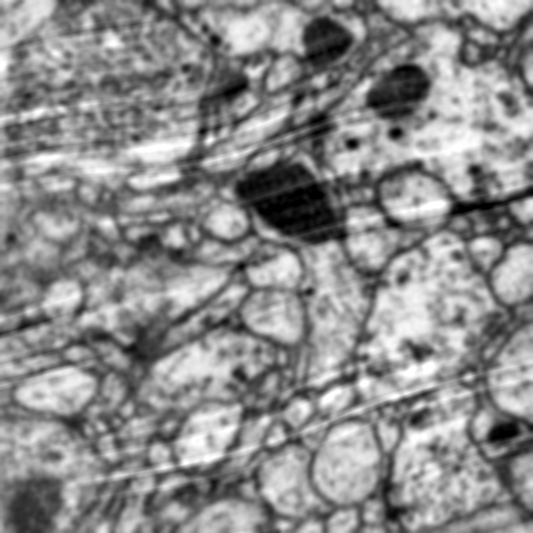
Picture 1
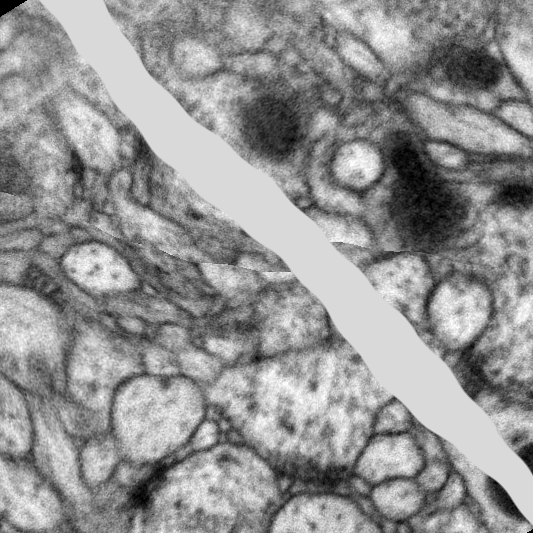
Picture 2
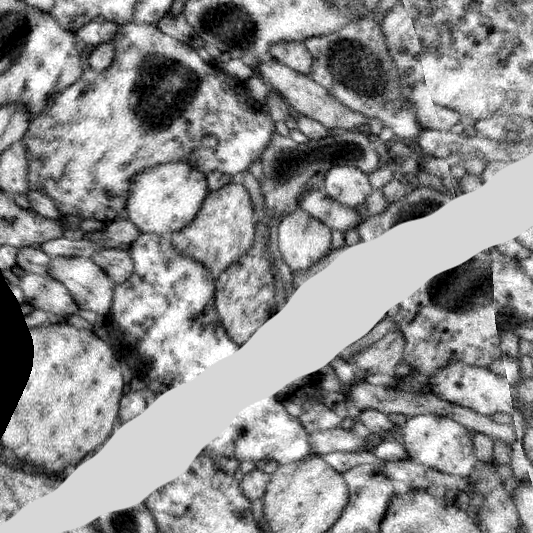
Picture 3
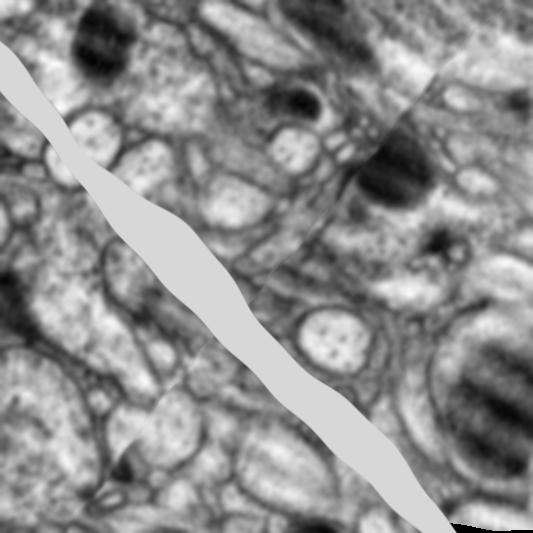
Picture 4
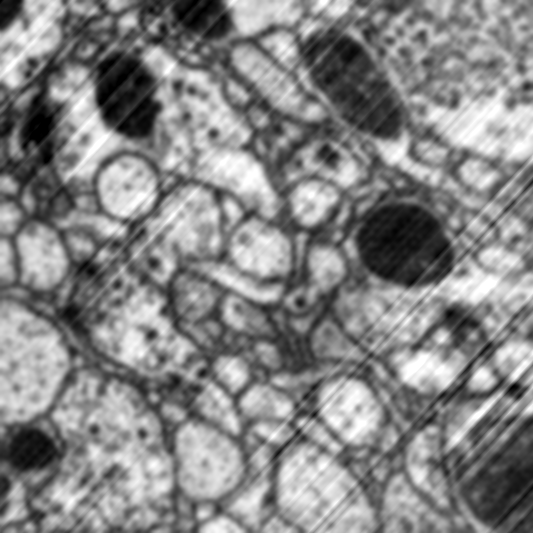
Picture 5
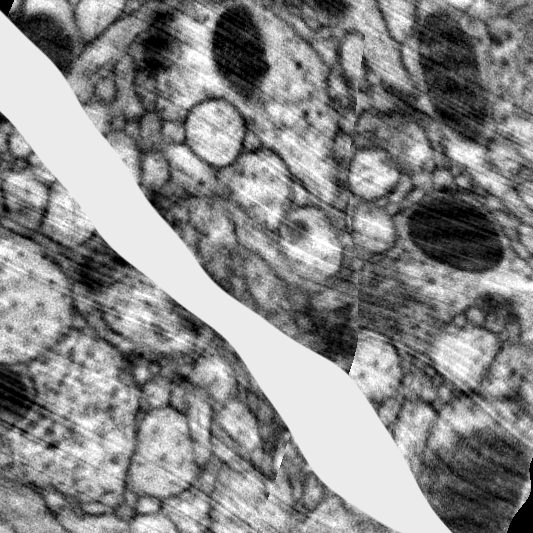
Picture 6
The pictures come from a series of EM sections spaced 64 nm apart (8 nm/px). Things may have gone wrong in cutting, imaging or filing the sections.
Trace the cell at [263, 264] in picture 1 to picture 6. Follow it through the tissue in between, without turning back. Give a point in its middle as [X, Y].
[307, 239]

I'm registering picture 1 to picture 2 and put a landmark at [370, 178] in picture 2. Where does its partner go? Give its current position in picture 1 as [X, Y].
[244, 219]

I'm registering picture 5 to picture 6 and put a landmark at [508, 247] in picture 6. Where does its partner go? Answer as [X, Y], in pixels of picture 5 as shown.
[456, 244]

